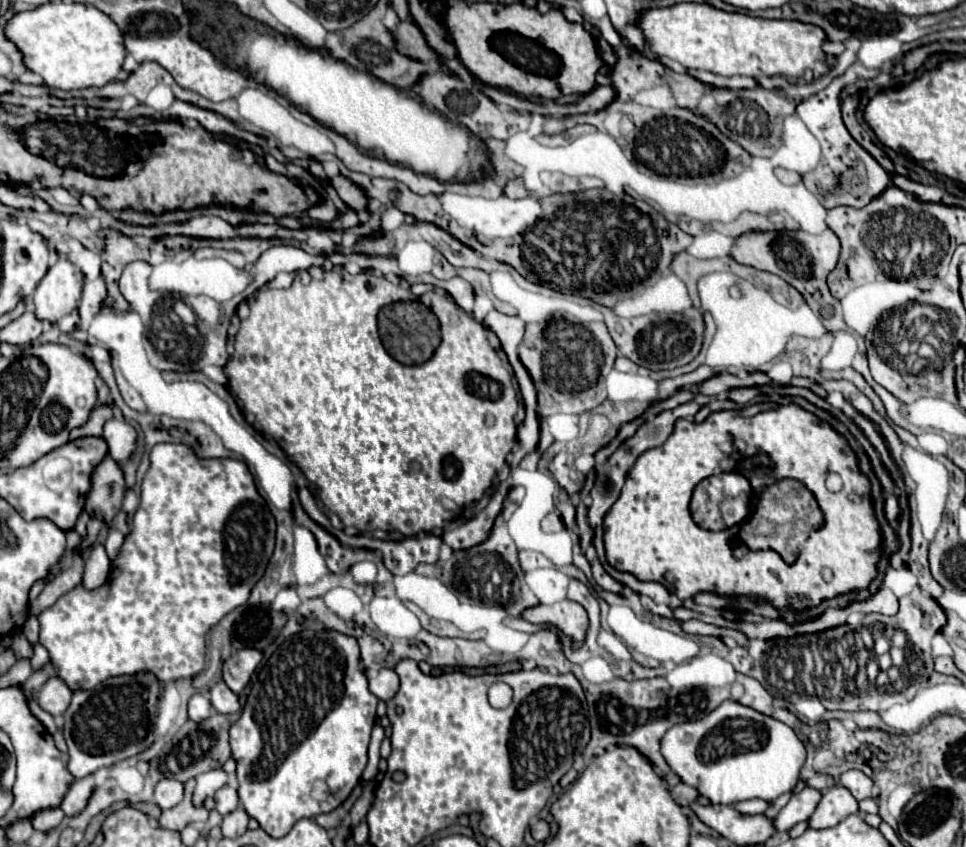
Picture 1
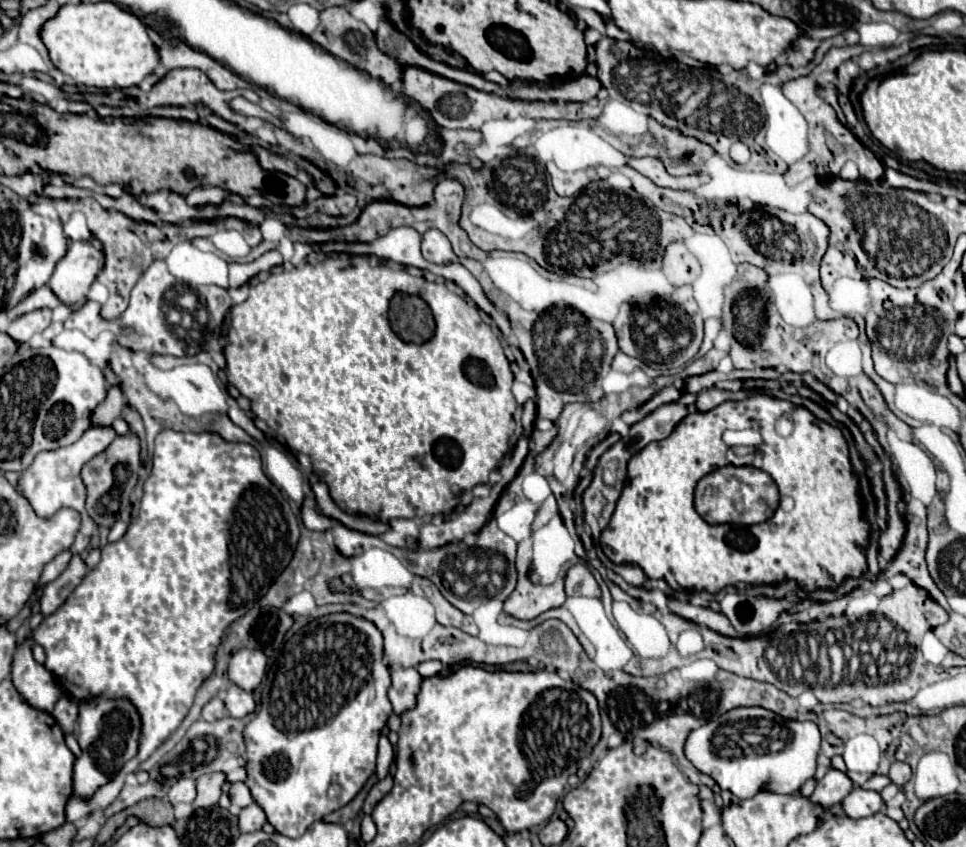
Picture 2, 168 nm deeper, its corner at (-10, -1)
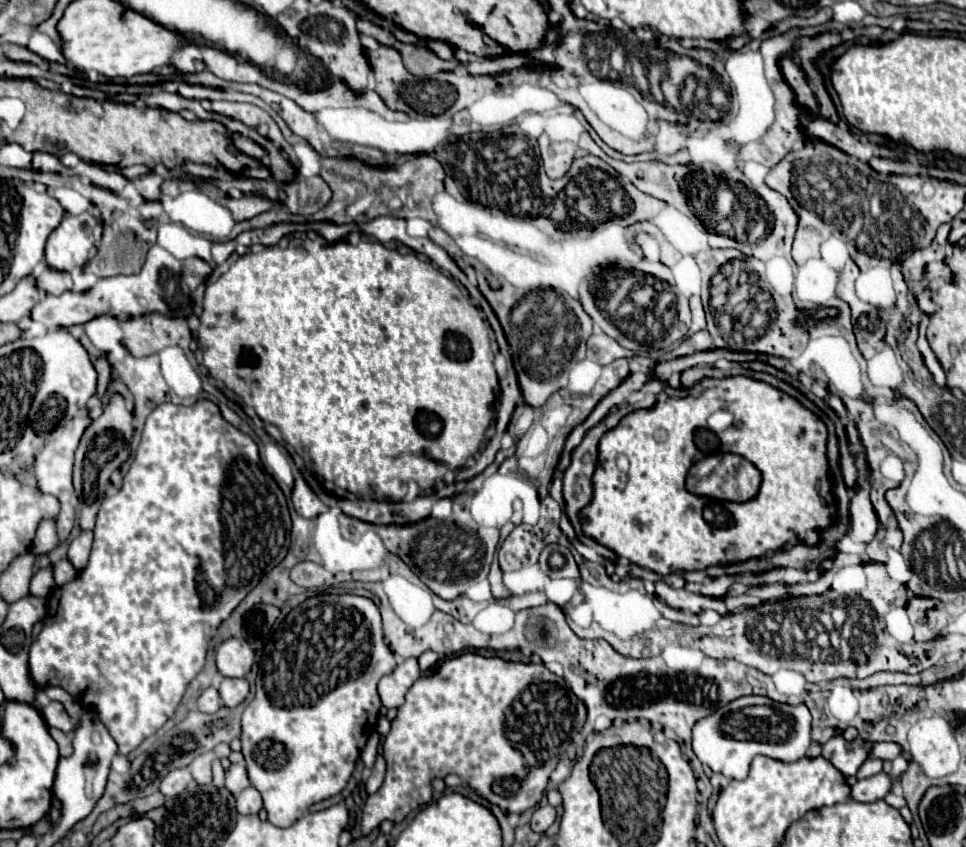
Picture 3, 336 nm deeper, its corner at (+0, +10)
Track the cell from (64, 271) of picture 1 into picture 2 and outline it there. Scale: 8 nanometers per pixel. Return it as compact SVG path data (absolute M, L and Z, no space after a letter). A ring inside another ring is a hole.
M69 243L67 255L57 263L49 287L57 299L71 307L85 303L87 291L103 265L103 253L91 243Z

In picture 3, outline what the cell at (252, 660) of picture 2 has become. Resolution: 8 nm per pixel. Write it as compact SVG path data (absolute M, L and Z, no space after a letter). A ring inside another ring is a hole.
M229 638L217 648L217 670L229 678L243 678L253 664L255 652L243 638Z

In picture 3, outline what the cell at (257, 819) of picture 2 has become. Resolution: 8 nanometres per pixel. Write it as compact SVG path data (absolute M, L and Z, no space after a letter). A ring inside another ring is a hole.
M249 786L245 788L239 796L237 796L237 812L239 814L257 814L263 808L263 800L261 794Z

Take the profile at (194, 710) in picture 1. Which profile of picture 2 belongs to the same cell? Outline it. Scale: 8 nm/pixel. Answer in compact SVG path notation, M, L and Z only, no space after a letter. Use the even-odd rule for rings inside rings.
M213 697L205 707L203 707L203 715L201 715L205 721L217 721L217 719L223 719L225 717L225 705L219 697Z

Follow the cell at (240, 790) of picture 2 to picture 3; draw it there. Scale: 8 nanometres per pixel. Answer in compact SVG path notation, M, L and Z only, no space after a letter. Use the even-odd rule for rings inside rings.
M231 764L227 770L225 770L225 786L231 794L239 794L241 790L245 790L247 786L251 786L249 782L249 776L247 776L247 770L243 764Z

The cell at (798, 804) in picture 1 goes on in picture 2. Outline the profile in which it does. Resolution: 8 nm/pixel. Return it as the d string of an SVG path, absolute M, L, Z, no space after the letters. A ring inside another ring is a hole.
M829 769L827 775L817 783L809 801L823 809L831 809L831 807L839 805L851 789L853 789L853 781L845 773Z

